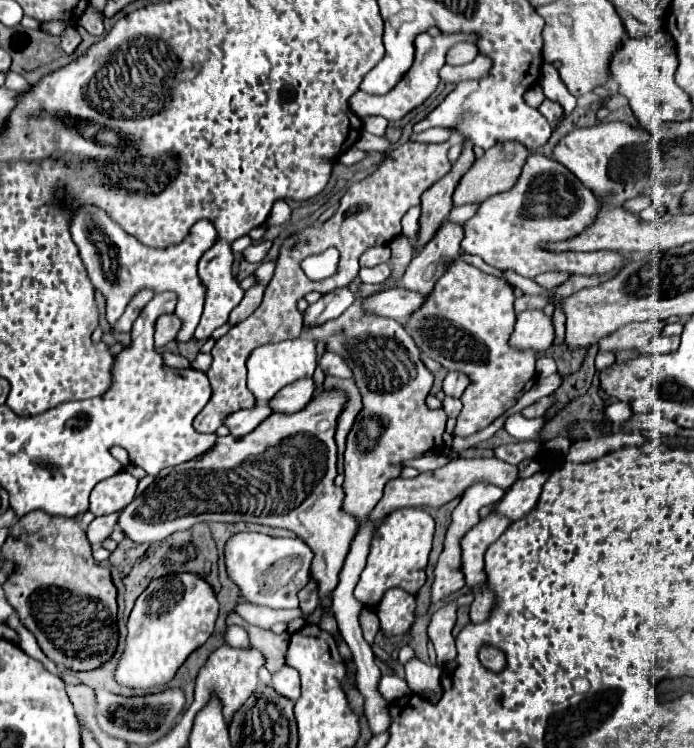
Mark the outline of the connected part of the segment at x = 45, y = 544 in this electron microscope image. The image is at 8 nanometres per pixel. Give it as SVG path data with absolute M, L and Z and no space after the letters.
M40 510L18 518L18 522L10 528L8 540L2 546L2 558L16 562L16 572L2 584L8 602L18 612L22 624L36 636L42 652L52 662L56 662L58 668L74 672L96 670L112 658L120 638L116 620L116 586L112 582L110 570L96 566L90 552L90 542L76 518L50 516Z

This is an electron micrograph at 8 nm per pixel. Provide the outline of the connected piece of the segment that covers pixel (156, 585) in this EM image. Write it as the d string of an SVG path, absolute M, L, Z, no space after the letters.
M176 572L150 582L128 618L126 650L116 670L116 682L136 688L160 688L172 680L184 660L212 634L218 616L214 588L194 572Z

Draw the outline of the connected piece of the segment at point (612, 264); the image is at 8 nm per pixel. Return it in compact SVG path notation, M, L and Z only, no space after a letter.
M530 154L524 170L508 192L500 192L484 200L478 212L464 224L464 240L460 242L466 254L480 256L486 264L498 270L512 270L520 276L534 278L542 272L564 270L570 274L592 276L604 274L622 264L618 252L564 252L550 254L540 250L542 242L568 240L586 230L598 216L596 196L568 172L562 164L552 158Z

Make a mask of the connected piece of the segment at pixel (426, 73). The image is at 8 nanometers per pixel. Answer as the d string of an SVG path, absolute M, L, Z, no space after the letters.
M422 32L420 36L416 36L414 40L414 64L412 68L402 76L402 82L396 84L396 88L392 88L392 92L378 96L378 94L368 94L358 90L352 98L350 98L350 108L354 114L358 116L384 116L388 120L400 120L402 116L406 116L412 108L420 106L438 86L440 82L440 68L444 66L444 54L446 50L456 44L456 42L474 42L476 36L462 36L462 34L439 34L436 38L432 38L428 32Z

